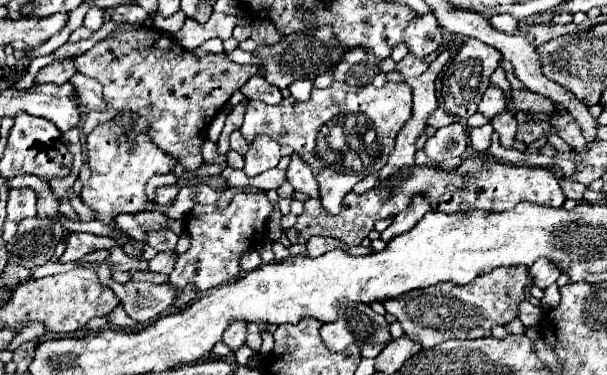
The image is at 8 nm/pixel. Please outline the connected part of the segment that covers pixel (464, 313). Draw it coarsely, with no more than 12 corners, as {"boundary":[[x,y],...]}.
{"boundary":[[526,265],[384,301],[424,349],[518,317]]}

